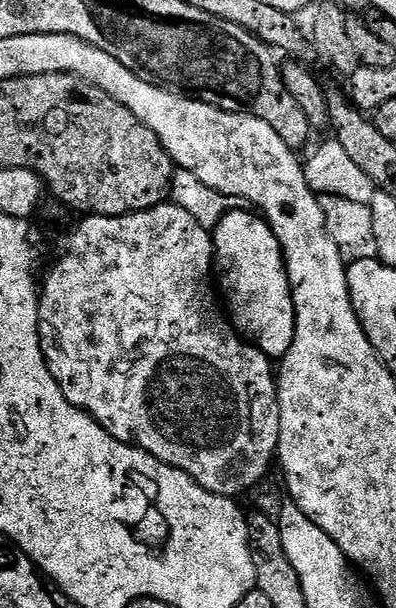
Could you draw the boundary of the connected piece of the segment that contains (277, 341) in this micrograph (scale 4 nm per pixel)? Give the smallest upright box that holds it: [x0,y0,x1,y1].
[211,208,296,358]

